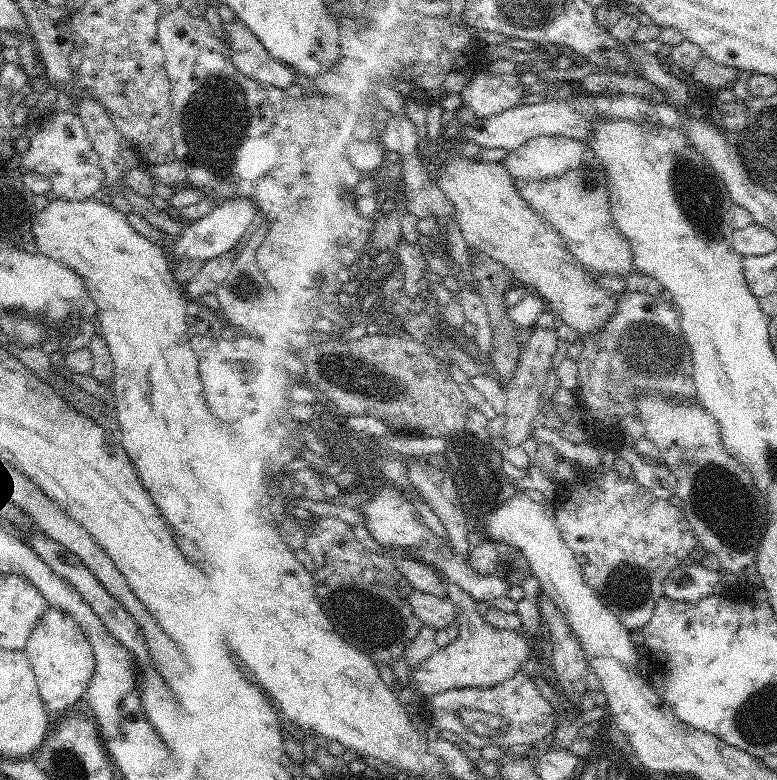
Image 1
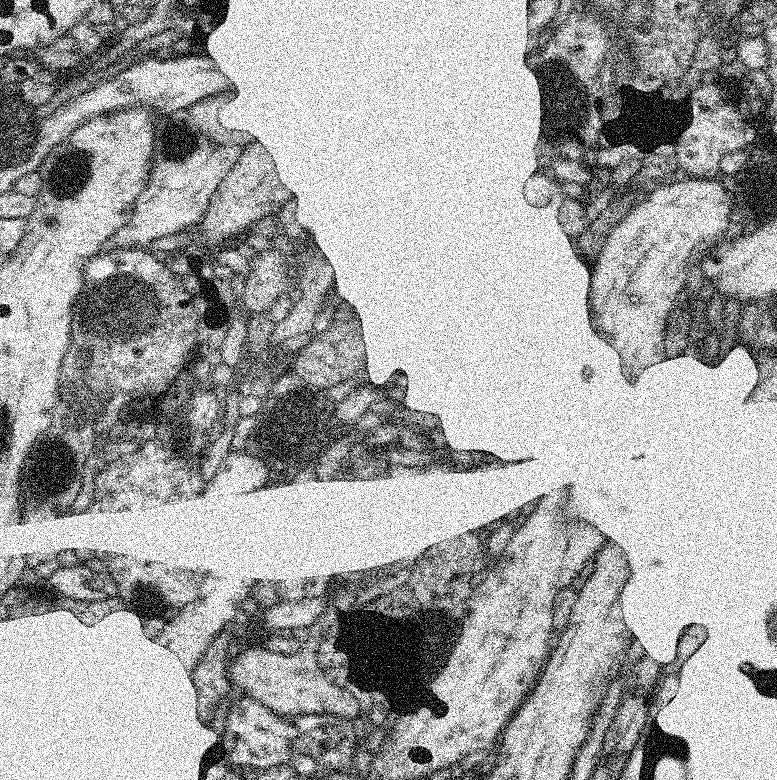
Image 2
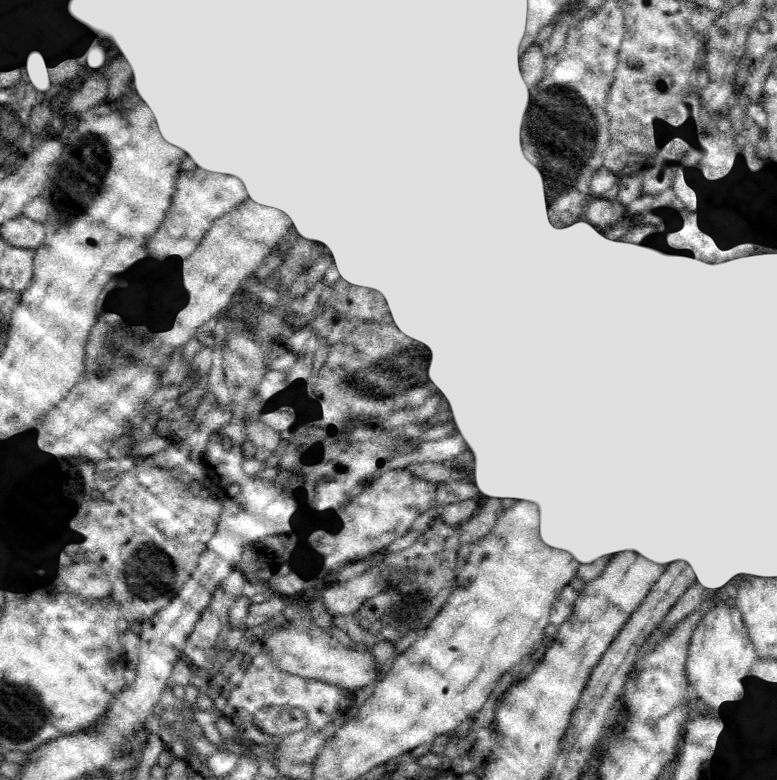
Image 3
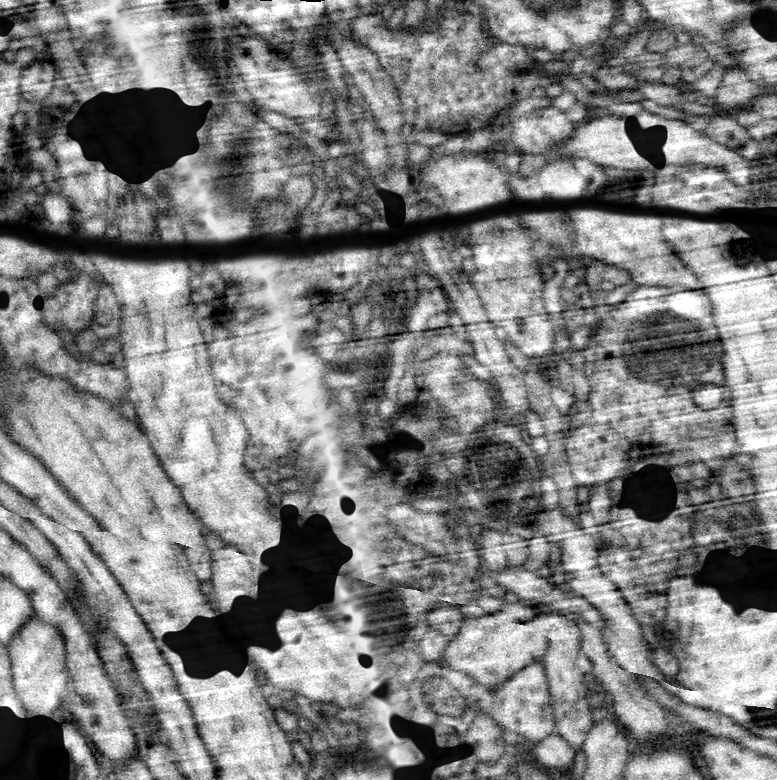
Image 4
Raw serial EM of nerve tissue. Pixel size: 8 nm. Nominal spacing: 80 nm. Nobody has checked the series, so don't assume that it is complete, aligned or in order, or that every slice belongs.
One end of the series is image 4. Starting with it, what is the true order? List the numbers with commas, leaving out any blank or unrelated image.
4, 2, 1, 3

